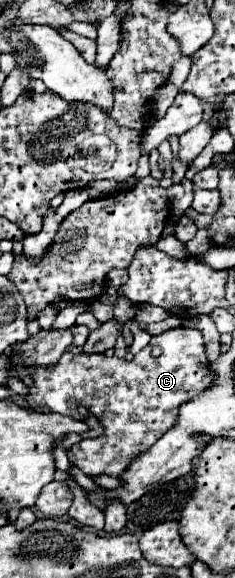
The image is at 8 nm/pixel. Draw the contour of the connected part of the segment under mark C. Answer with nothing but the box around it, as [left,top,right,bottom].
[24,327,212,479]

